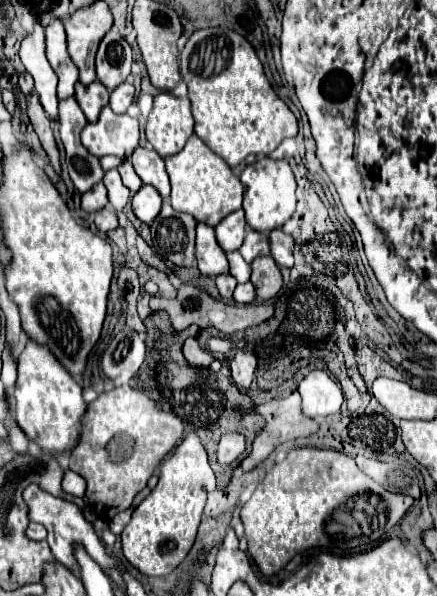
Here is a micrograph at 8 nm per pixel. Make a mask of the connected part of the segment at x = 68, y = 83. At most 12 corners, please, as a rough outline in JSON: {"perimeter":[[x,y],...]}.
{"perimeter":[[64,25],[46,27],[46,55],[58,75],[58,99],[72,97],[78,71]]}

